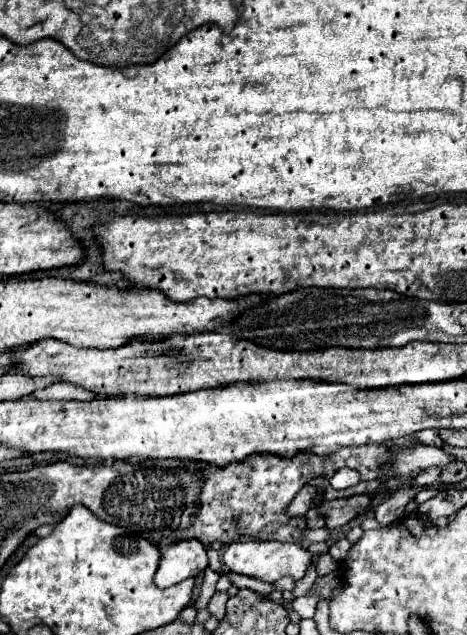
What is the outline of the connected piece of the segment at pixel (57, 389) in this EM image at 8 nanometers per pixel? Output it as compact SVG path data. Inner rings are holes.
M60 382L48 388L36 390L31 397L39 400L91 401L94 399L94 394L81 386Z

